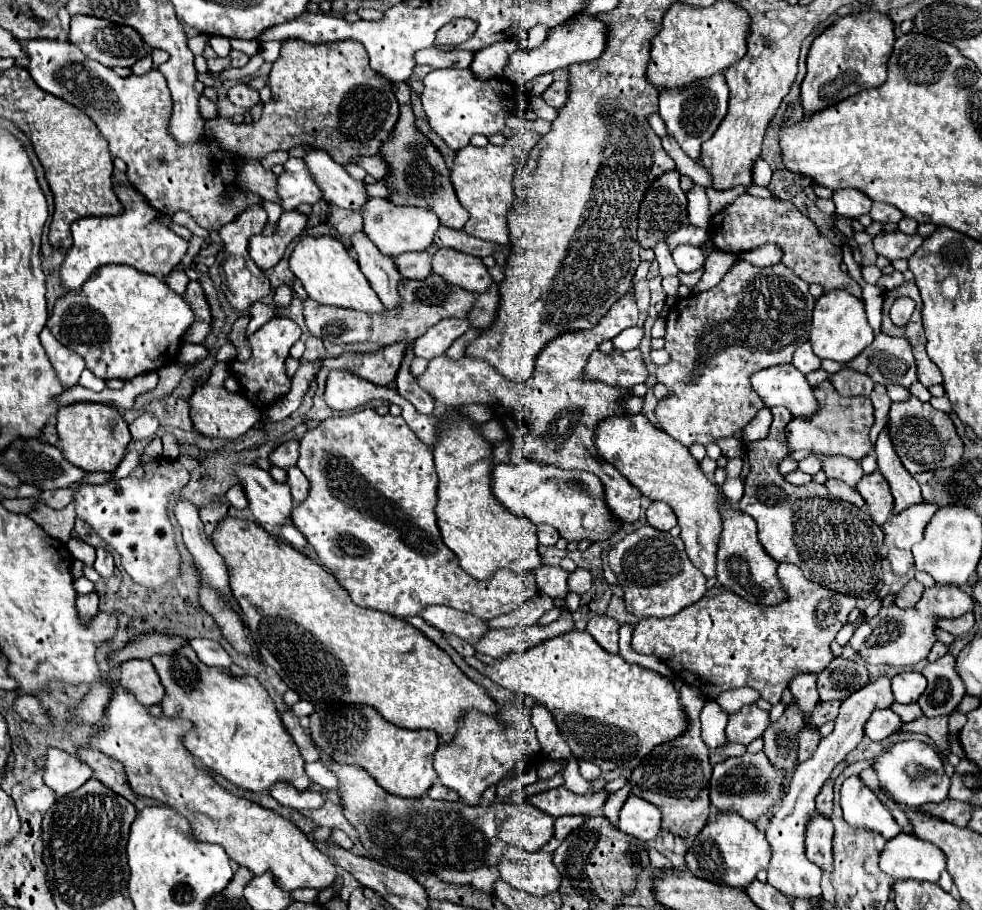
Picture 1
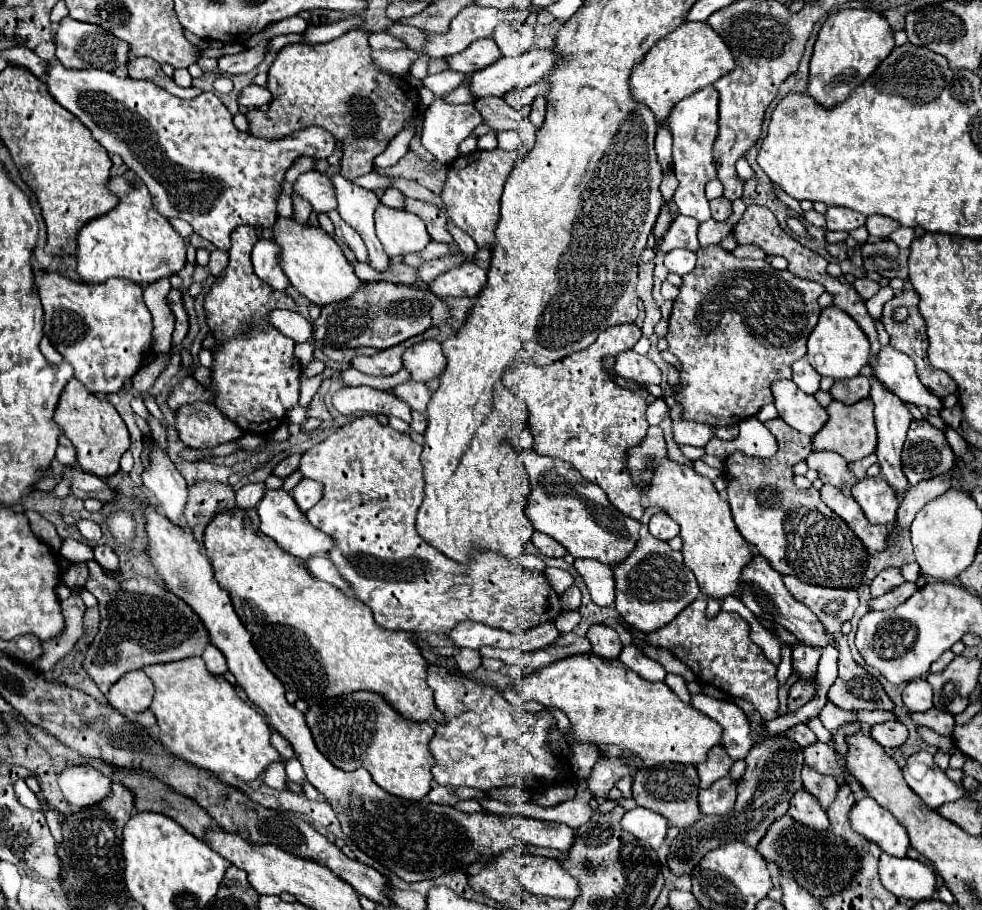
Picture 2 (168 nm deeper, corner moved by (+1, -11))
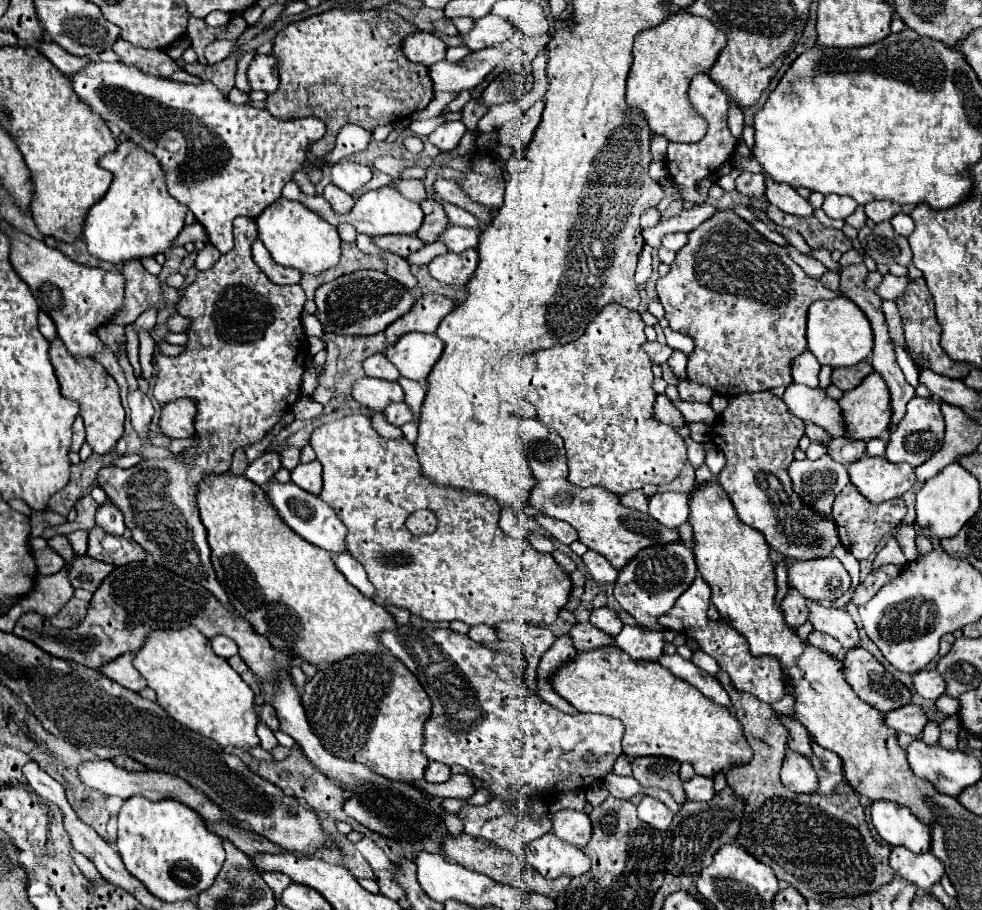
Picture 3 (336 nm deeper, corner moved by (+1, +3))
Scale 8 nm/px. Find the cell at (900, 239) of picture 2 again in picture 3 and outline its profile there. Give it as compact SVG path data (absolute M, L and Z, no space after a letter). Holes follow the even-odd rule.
M897 214L897 216L893 216L893 218L891 218L891 224L893 224L893 228L895 228L901 236L905 236L905 238L913 232L913 220L911 220L911 216L907 216L907 214Z

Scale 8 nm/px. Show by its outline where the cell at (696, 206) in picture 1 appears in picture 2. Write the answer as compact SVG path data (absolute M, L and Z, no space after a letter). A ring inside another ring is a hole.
M707 86L687 98L683 98L671 114L665 118L665 128L673 134L673 172L679 180L675 192L675 204L679 214L695 218L699 224L711 218L709 200L705 196L705 184L715 178L717 166L713 162L713 142L717 138L717 120L719 120L719 92L713 86Z

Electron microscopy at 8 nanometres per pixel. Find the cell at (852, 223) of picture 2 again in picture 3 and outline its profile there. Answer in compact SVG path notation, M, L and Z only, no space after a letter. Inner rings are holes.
M837 194L825 196L825 202L823 202L825 214L831 216L831 218L841 218L841 220L851 216L855 212L855 208L857 208L857 202L853 198L837 196Z

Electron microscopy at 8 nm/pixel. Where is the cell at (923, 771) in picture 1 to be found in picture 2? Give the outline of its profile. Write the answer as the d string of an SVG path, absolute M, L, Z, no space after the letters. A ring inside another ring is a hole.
M921 750L907 758L903 766L903 776L909 788L921 798L921 802L935 810L941 804L959 800L963 796L963 788L947 778L943 770L933 762L933 754Z

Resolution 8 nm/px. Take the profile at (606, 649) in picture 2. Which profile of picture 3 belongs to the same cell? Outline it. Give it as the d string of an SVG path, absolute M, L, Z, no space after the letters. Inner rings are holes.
M607 606L595 608L591 612L591 624L597 626L599 630L611 634L611 636L617 636L617 632L621 632L621 628L623 628L617 612L613 608L607 608Z

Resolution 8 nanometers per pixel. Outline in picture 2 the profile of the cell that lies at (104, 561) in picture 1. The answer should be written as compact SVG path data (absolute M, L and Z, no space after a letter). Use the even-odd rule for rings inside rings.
M101 544L95 548L95 560L97 560L97 564L99 564L105 572L113 572L113 570L117 570L117 566L119 566L117 554L115 554L111 548L101 546Z

